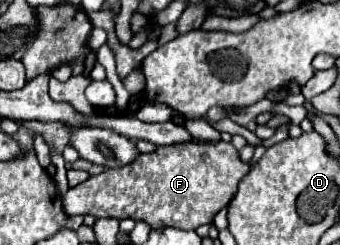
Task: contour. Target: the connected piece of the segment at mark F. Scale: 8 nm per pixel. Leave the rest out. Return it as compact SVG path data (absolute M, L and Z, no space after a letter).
M224 141L166 145L158 147L154 153L142 153L142 157L122 169L104 169L100 175L68 189L62 203L64 213L70 217L94 215L118 221L134 219L148 223L150 229L196 229L212 223L214 215L230 203L240 179L248 171L250 165L242 163L234 145Z

